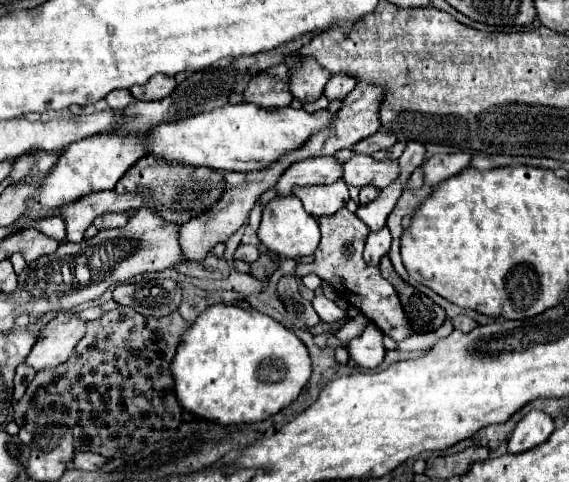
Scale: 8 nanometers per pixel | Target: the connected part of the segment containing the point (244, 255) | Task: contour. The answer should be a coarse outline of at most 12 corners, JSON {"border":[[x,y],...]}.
{"border":[[238,245],[236,259],[254,263],[258,249],[254,245]]}

